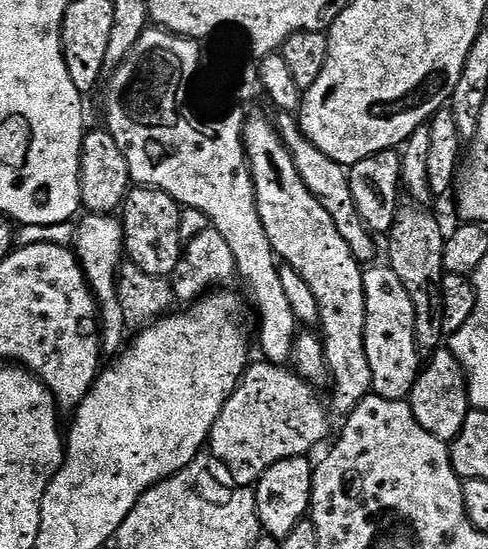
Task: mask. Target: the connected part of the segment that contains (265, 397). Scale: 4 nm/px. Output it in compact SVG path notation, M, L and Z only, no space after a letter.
M265 361L254 363L251 367L249 364L245 368L242 382L228 397L228 401L220 409L220 417L216 417L212 425L208 440L208 451L211 451L209 454L230 467L247 467L253 473L264 472L285 459L309 456L313 447L318 447L326 438L331 438L330 415L318 396L319 392L289 366Z

